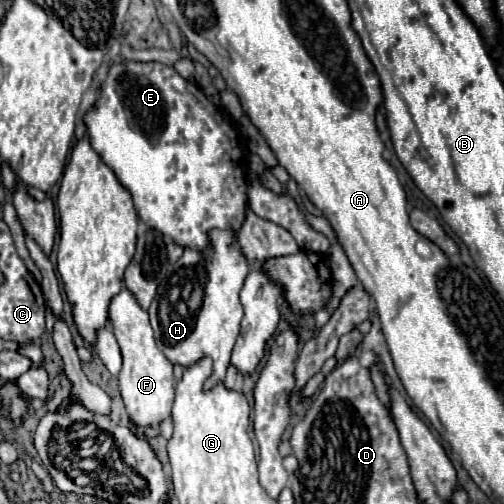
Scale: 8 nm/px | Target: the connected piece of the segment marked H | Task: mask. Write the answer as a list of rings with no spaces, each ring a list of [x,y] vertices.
[[[213,230],[209,232],[209,240],[211,250],[197,252],[187,248],[183,252],[181,260],[173,264],[173,276],[167,288],[157,290],[157,296],[147,310],[155,332],[155,344],[171,364],[189,368],[205,356],[213,360],[213,372],[205,380],[205,390],[211,390],[225,380],[229,356],[239,336],[243,316],[239,290],[249,274],[249,262],[239,252],[237,238],[231,230]]]

